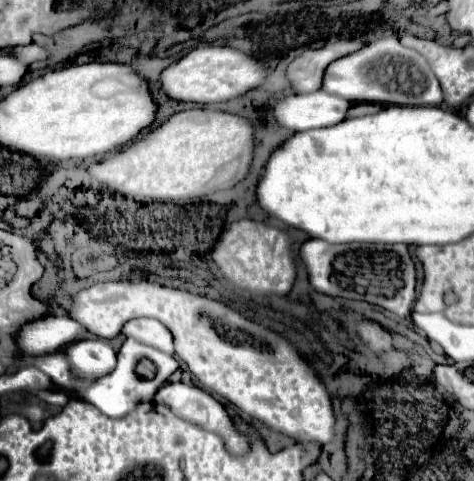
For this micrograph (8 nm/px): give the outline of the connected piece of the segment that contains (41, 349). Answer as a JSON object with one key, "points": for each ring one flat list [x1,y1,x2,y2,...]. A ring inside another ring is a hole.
{"points":[[45,317,33,323,27,323,17,335,17,345,29,353,29,355,43,355,51,353,57,347,71,343,81,333,85,333,85,327,69,317]]}

